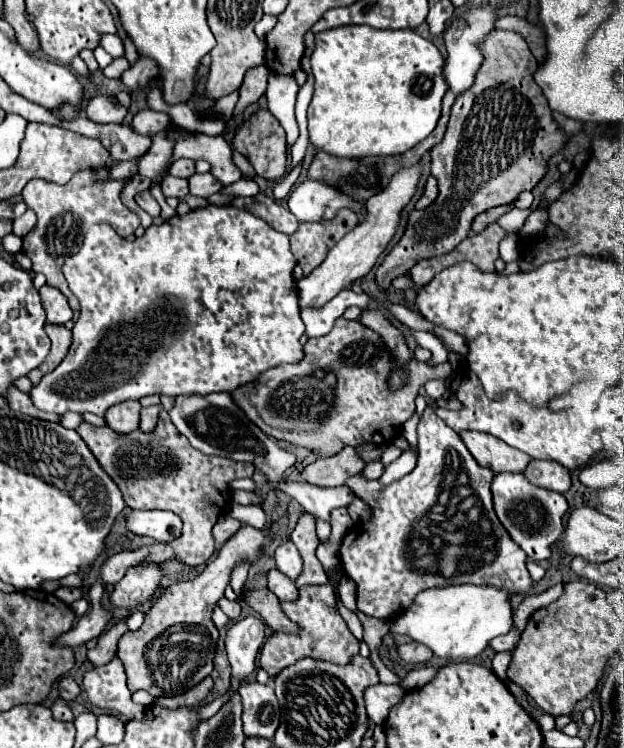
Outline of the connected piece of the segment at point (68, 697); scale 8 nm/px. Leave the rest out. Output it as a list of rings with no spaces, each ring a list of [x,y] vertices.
[[[65,677],[59,681],[59,693],[65,701],[75,701],[81,695],[81,687],[75,683],[73,677]]]

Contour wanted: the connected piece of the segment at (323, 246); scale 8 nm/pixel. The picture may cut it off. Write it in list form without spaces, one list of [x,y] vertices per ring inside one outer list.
[[[347,207],[341,209],[331,221],[299,223],[297,231],[291,235],[291,253],[303,267],[305,275],[317,269],[325,261],[327,251],[357,223],[359,223],[357,213]]]

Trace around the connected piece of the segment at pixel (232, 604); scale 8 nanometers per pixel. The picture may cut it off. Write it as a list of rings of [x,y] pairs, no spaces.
[[[225,597],[219,601],[219,607],[223,609],[223,613],[225,613],[229,619],[237,619],[239,613],[241,613],[239,601],[229,601],[229,599],[225,599]]]

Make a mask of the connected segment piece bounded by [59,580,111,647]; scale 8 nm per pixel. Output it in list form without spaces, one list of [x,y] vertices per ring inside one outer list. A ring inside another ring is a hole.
[[[101,580],[88,588],[87,595],[91,602],[91,609],[77,621],[77,625],[59,637],[59,645],[65,647],[77,647],[87,643],[89,639],[95,639],[103,633],[107,623],[111,621],[111,613],[101,607],[100,600],[104,592],[104,585]]]

